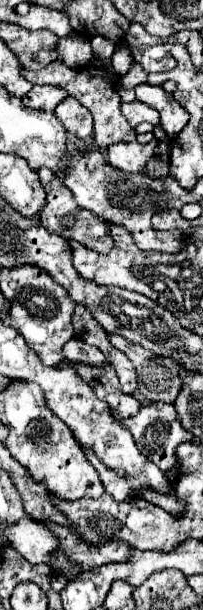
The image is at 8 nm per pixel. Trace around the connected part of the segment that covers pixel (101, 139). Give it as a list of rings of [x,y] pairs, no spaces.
[[[52,61],[50,65],[46,65],[40,71],[30,71],[22,67],[22,75],[26,77],[26,81],[30,81],[32,85],[54,85],[60,89],[66,89],[66,93],[74,99],[78,99],[94,117],[94,143],[100,151],[106,151],[110,145],[120,143],[120,141],[134,141],[136,139],[136,131],[130,127],[130,123],[126,121],[126,117],[120,113],[120,95],[116,93],[116,89],[112,87],[112,83],[104,81],[102,77],[92,77],[88,73],[84,73],[84,69],[70,69],[66,65],[62,65],[60,61]]]

